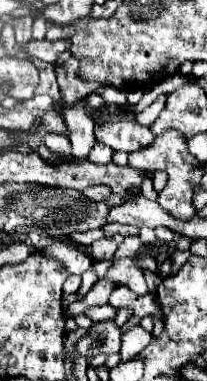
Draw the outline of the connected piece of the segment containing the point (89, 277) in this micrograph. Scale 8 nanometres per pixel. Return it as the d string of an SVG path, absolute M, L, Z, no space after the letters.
M90 268L90 270L86 270L84 276L82 276L82 286L80 286L80 290L78 290L78 298L82 298L82 296L94 286L94 282L98 282L98 274L94 272L94 268Z

